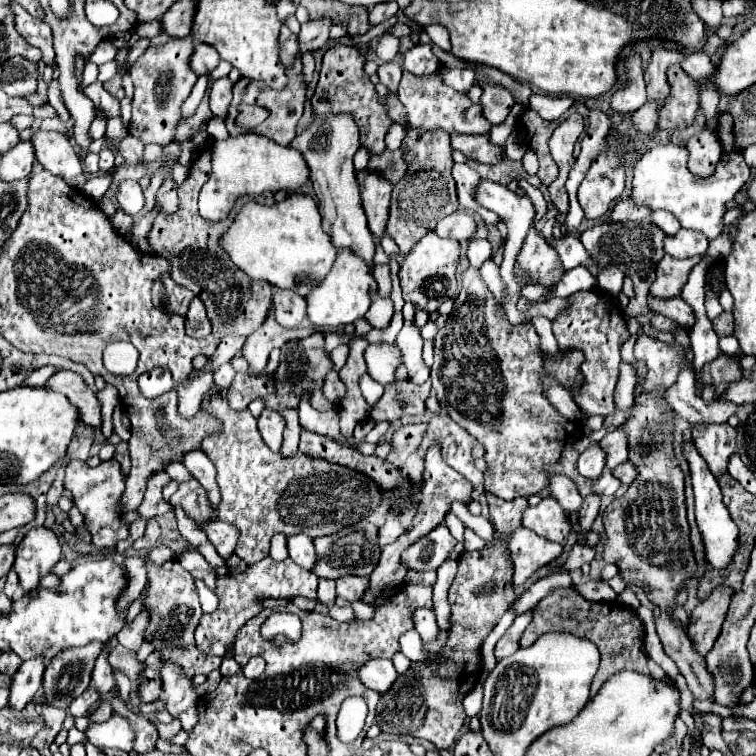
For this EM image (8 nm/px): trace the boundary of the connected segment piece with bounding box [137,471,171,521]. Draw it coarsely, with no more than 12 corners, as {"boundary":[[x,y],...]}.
{"boundary":[[157,471],[147,481],[143,503],[137,507],[141,519],[149,521],[171,511],[163,501],[165,471]]}

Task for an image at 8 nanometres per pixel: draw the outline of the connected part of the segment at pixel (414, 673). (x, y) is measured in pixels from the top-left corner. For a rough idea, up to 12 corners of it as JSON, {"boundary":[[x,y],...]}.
{"boundary":[[487,493],[495,545],[463,553],[443,663],[377,703],[383,733],[437,749],[465,723],[481,645],[513,603],[503,535],[529,507]]}

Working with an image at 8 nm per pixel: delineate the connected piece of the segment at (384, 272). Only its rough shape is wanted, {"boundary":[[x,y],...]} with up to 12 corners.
{"boundary":[[375,265],[373,277],[381,295],[391,293],[389,265]]}

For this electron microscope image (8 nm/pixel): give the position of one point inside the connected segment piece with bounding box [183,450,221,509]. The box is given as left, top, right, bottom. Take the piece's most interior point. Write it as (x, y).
(198, 464)

